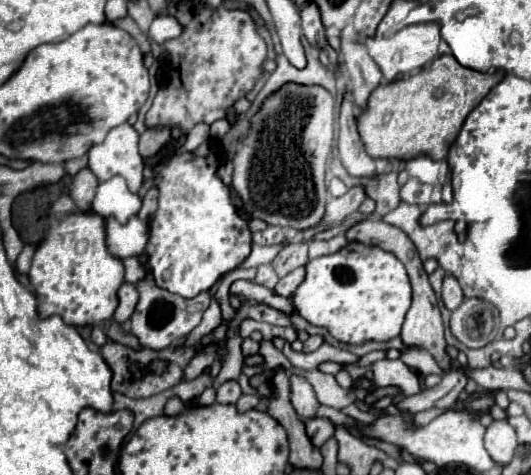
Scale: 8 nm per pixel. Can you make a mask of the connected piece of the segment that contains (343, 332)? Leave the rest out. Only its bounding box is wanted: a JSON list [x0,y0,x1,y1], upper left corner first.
[291,242,411,342]

